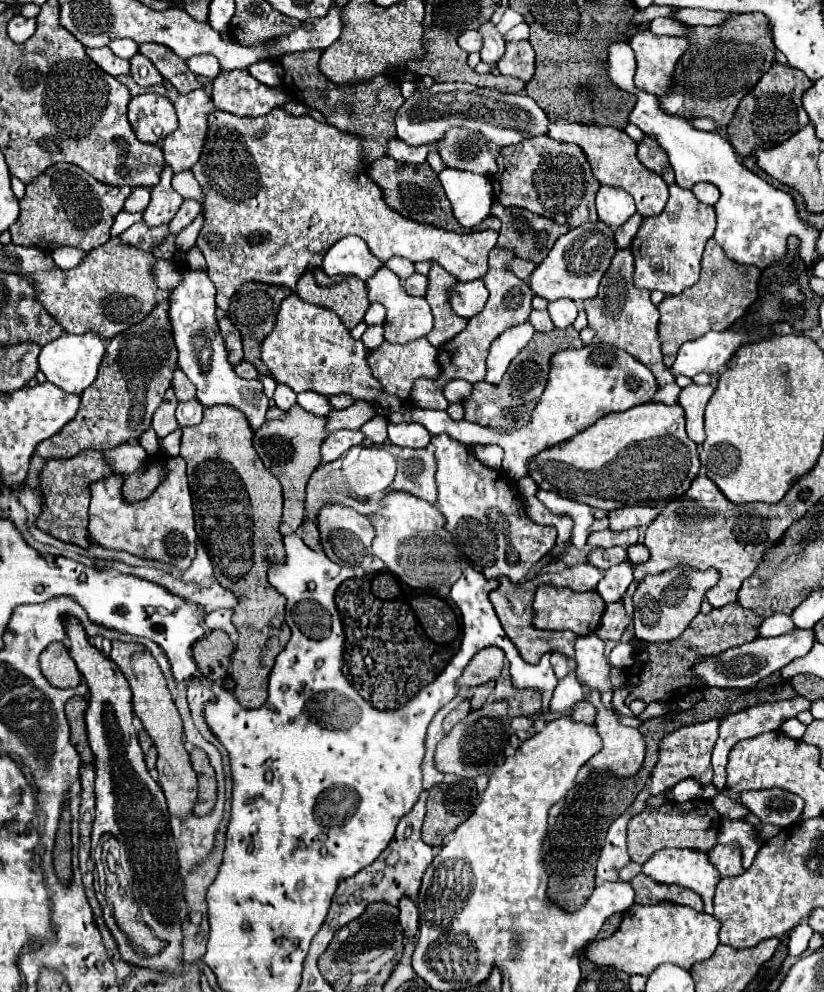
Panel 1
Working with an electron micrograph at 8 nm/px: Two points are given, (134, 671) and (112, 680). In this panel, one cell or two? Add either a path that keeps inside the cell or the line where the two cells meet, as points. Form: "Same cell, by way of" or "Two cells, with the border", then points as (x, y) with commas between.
Two cells, with the border (110, 659), (119, 667), (125, 679), (129, 682), (134, 715)

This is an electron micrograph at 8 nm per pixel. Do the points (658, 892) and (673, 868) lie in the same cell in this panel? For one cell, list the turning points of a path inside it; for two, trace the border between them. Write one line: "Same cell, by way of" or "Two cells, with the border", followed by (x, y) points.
Two cells, with the border (642, 872), (649, 879), (657, 883), (680, 885), (695, 891), (695, 893), (702, 897), (704, 912)

